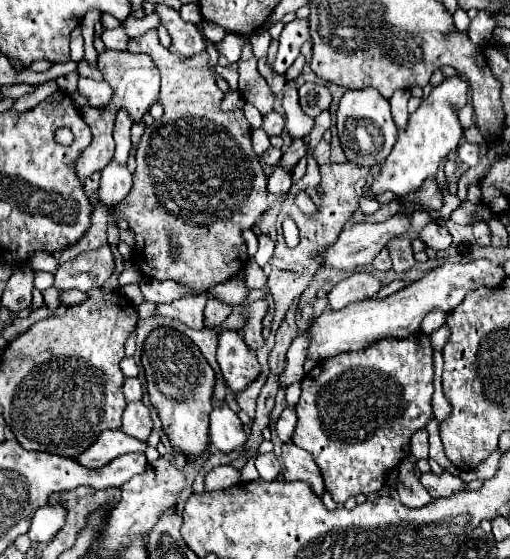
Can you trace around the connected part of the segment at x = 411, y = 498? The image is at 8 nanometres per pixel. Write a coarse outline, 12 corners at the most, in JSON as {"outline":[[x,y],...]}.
{"outline":[[409,455],[399,467],[397,495],[405,507],[423,507],[431,495]]}

